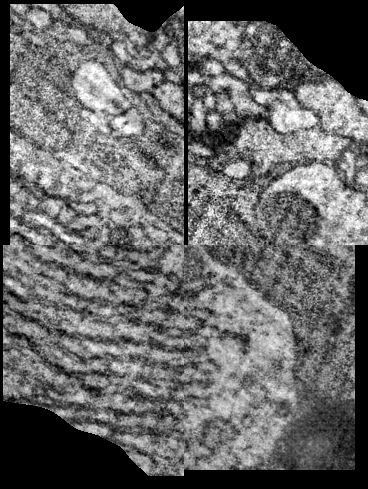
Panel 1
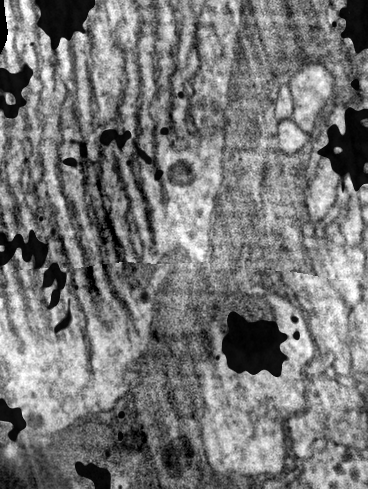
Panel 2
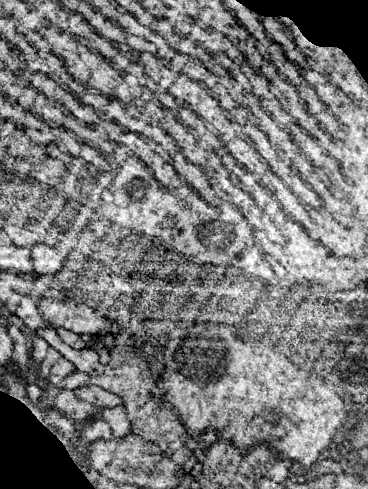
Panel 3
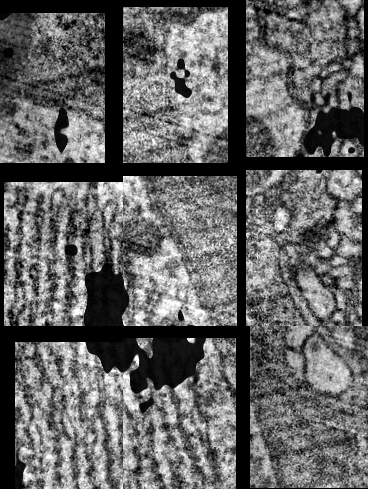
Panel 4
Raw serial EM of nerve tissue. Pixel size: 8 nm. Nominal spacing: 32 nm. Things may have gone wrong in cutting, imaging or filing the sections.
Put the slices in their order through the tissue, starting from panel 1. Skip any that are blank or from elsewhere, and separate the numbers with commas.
1, 4, 2, 3

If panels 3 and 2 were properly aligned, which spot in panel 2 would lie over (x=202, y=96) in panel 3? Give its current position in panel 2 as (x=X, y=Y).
(x=67, y=177)

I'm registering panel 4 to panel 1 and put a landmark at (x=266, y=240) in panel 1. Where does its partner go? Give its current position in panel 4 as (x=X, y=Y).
(x=216, y=185)

